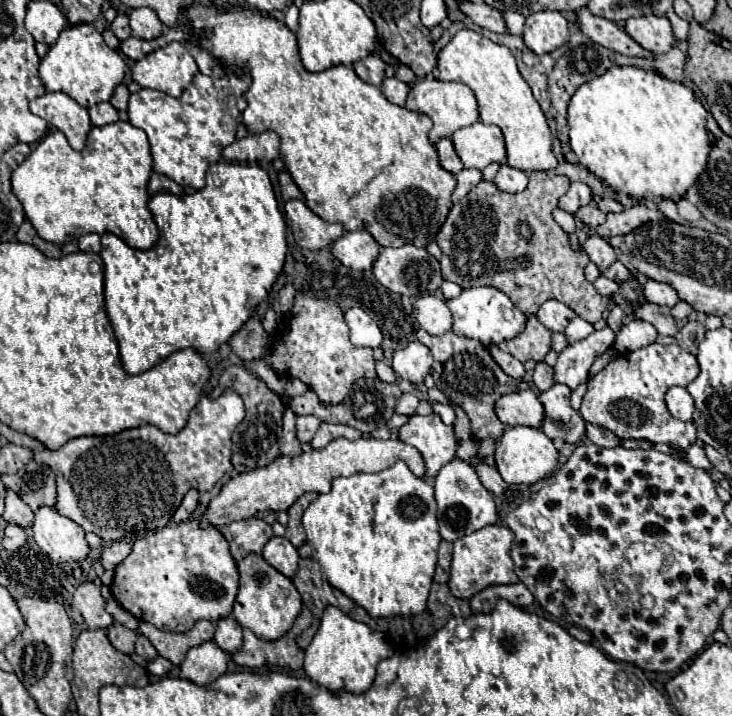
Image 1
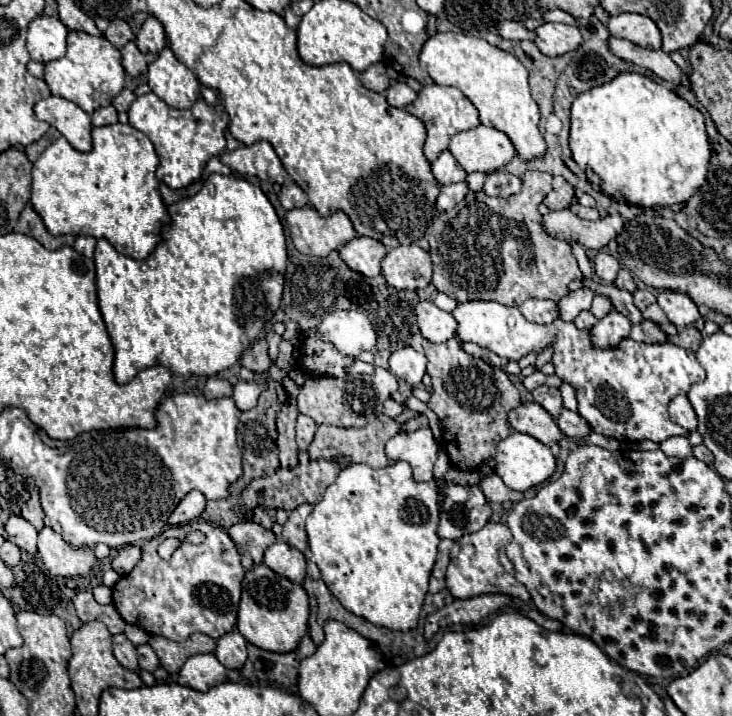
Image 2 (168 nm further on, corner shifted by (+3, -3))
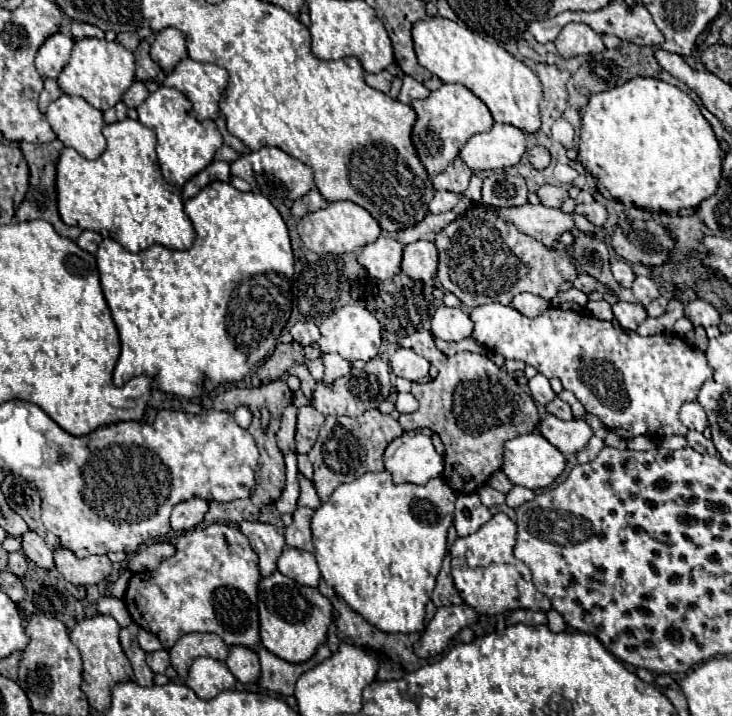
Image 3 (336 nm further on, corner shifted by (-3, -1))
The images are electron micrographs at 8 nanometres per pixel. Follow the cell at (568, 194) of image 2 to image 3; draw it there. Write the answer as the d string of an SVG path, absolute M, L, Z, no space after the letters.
M545 184L537 190L537 196L541 200L543 206L549 206L549 208L559 208L563 204L565 198L569 198L567 194L567 188L565 186L551 186L551 184Z

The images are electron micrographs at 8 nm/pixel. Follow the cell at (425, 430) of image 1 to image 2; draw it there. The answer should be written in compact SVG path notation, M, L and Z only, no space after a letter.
M419 428L415 432L401 432L393 436L385 446L387 458L391 462L405 460L413 468L413 478L417 482L429 482L433 478L433 466L441 452L435 442L431 428Z

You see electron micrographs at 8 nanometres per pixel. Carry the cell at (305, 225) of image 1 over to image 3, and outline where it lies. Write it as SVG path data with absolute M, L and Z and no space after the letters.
M341 200L341 202L331 202L327 208L311 212L301 218L297 232L303 240L303 244L319 254L347 254L355 252L371 242L375 242L381 236L379 222L359 204L351 200Z

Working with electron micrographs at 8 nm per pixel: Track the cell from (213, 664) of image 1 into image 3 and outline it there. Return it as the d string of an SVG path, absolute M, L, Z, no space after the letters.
M197 658L189 670L185 684L203 700L215 698L223 690L235 688L237 680L229 668L213 658Z

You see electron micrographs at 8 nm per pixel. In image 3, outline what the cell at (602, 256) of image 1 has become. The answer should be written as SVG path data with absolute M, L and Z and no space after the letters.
M613 260L613 262L611 262L611 272L613 272L615 280L617 280L621 286L631 288L631 284L633 284L633 280L635 280L635 274L633 274L633 270L631 270L631 266L629 266L627 262L623 262L623 260Z

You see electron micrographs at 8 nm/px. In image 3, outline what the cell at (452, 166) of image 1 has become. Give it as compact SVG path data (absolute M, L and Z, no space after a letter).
M455 158L445 172L433 176L433 186L437 190L447 190L447 192L455 192L455 194L463 194L467 190L471 178L471 168L461 160Z

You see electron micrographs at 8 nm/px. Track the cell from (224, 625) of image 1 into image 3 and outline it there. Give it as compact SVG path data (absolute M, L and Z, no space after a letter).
M233 646L229 650L229 658L225 664L241 684L259 680L259 658L253 650L245 646Z

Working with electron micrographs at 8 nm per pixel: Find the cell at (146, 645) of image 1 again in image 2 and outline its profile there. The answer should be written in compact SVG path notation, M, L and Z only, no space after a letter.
M141 644L141 646L137 646L137 652L139 652L139 668L155 672L155 668L159 666L159 660L157 660L157 654L153 652L153 648L149 644Z

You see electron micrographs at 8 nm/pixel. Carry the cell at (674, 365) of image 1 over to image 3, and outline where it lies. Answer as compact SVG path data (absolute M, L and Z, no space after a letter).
M485 304L475 308L469 316L475 324L473 338L481 346L503 354L507 360L521 360L547 378L559 378L563 388L571 390L589 414L597 416L609 430L625 440L639 434L649 438L665 438L673 434L685 436L687 426L679 420L679 408L685 402L695 402L699 388L713 376L713 368L707 364L705 354L679 336L639 336L637 332L625 334L611 322L593 318L587 310L563 310L551 306L547 312L543 312L543 316L527 318L511 306Z

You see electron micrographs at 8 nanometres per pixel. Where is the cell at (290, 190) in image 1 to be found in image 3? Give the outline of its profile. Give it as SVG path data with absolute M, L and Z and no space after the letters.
M313 188L307 196L303 196L303 198L299 198L299 200L295 200L295 202L293 202L291 212L293 212L293 216L303 218L305 214L315 212L315 210L319 210L319 208L325 208L327 204L329 204L329 202L321 196L321 192Z

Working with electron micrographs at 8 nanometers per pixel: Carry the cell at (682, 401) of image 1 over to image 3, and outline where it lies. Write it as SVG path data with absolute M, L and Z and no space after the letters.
M687 402L681 406L681 422L689 428L689 430L697 430L703 432L707 428L707 416L705 410L701 408L699 402Z

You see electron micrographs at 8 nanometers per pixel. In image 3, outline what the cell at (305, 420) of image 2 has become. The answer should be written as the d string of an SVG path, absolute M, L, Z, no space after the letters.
M313 406L299 408L297 432L295 432L295 452L297 454L307 454L313 448L323 422L325 422L325 416L317 412Z

